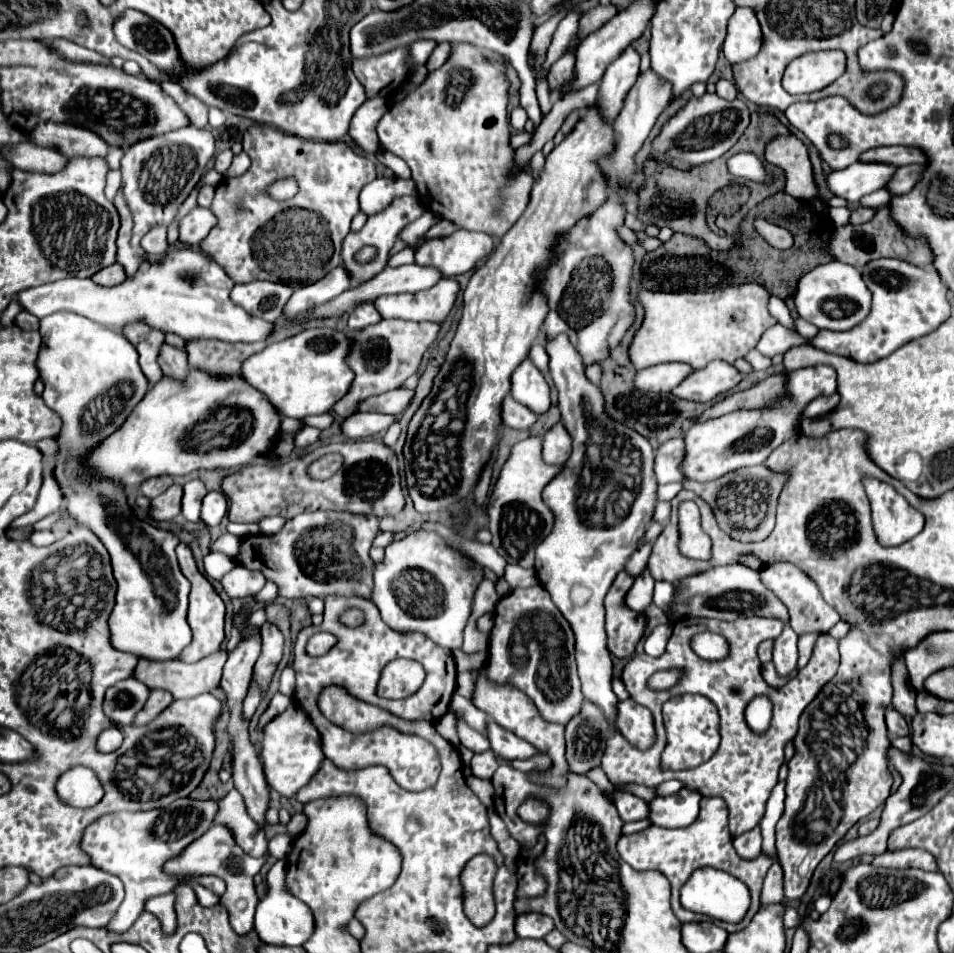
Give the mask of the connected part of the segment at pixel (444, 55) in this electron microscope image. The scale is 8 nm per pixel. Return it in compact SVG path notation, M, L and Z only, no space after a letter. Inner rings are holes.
M440 44L440 46L436 46L436 52L434 52L434 54L428 58L428 62L426 62L428 72L438 70L438 68L450 58L450 54L452 54L452 44Z

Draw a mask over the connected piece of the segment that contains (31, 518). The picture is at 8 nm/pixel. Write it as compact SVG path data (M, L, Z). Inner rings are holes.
M46 468L44 484L38 494L38 502L36 502L34 510L30 510L30 514L26 514L26 524L34 524L34 522L42 520L44 516L56 512L58 508L62 508L62 494L60 494L60 488L58 488L50 468Z

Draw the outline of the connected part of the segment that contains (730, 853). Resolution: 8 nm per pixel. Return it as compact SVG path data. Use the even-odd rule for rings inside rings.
M702 798L700 814L698 814L696 822L690 828L670 830L670 828L650 826L650 828L642 830L642 832L622 836L618 840L618 852L620 852L622 860L628 862L634 870L660 870L670 880L670 884L672 884L672 908L674 908L674 914L676 914L676 918L680 922L704 922L704 920L710 920L710 922L718 924L720 928L724 928L726 932L744 930L748 926L748 922L752 920L752 916L758 912L758 908L760 908L760 890L762 890L764 876L766 876L768 868L772 866L772 862L776 860L774 856L768 856L764 852L760 852L760 856L754 858L754 860L744 860L744 858L740 858L736 854L736 850L732 846L732 834L728 830L728 808L722 802L722 798ZM702 866L712 866L712 868L730 872L732 876L736 876L738 880L742 880L750 888L752 904L750 904L750 910L746 912L746 918L742 922L738 922L738 924L724 924L722 926L714 918L708 918L704 914L688 912L688 910L684 910L680 906L678 884L684 884L690 878L690 874L696 868L702 868Z

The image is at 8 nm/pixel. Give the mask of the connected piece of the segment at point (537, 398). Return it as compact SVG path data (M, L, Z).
M526 358L522 366L512 374L512 398L534 414L546 414L550 410L550 386L540 370Z

